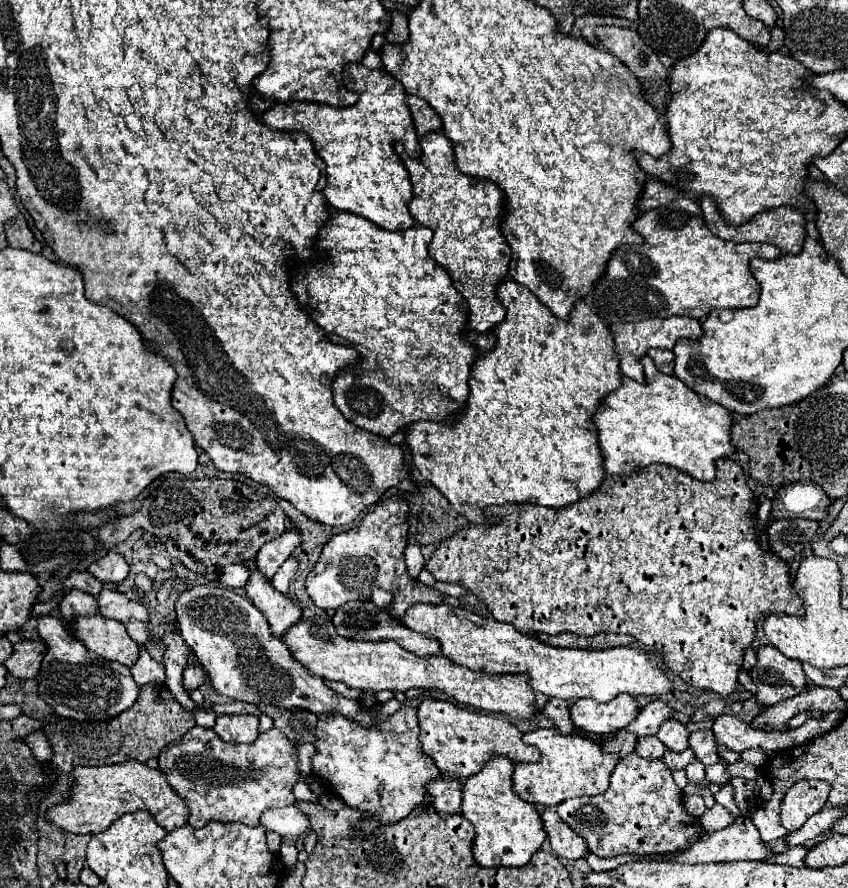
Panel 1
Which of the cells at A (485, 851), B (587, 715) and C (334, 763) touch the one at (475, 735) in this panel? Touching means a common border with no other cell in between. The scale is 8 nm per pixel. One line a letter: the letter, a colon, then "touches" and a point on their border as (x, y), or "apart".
A: touches (487, 761)
B: apart
C: touches (421, 746)

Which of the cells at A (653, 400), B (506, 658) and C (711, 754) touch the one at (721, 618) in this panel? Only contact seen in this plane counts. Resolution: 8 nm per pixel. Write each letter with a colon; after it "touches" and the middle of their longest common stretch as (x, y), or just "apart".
A: touches (681, 470)
B: touches (512, 626)
C: apart

